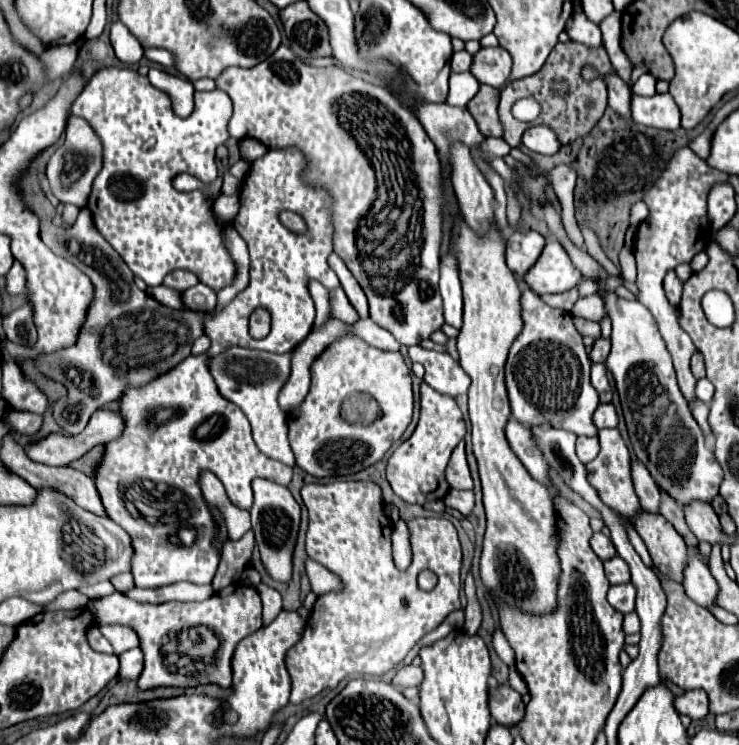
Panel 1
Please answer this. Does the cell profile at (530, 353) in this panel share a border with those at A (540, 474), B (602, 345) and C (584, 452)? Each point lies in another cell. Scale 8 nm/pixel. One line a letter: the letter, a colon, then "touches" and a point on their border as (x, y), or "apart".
A: touches (519, 421)
B: touches (589, 357)
C: touches (587, 435)

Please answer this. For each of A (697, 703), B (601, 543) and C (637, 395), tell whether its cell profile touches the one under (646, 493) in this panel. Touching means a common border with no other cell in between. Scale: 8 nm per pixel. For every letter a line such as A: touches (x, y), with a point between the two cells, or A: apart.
A: apart
B: apart
C: touches (649, 474)

